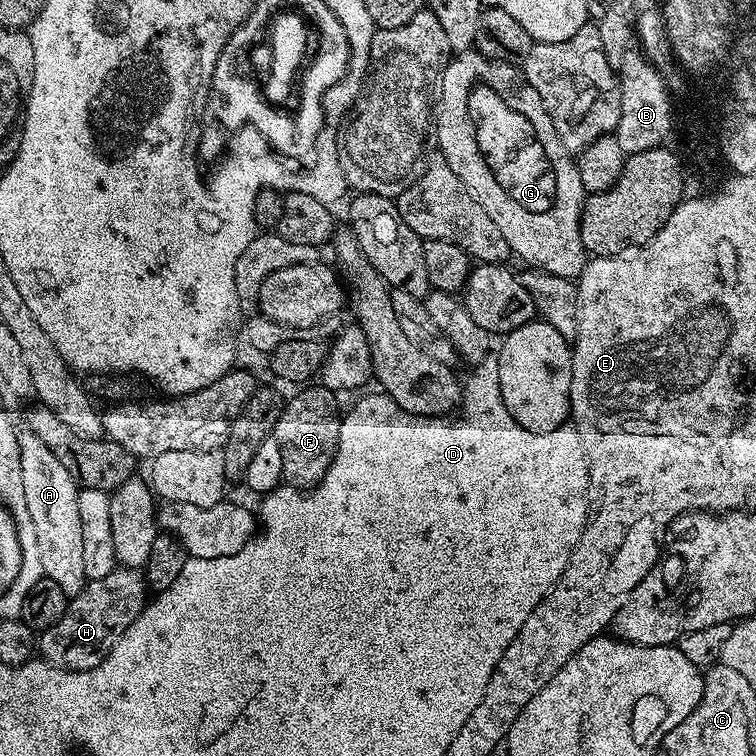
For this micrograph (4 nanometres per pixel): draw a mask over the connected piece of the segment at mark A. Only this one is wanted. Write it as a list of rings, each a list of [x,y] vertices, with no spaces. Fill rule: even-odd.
[[[32,431],[19,433],[21,450],[20,480],[25,487],[26,507],[34,522],[35,537],[41,550],[42,570],[69,598],[82,591],[89,578],[86,574],[86,561],[82,555],[82,514],[78,514],[78,494],[80,488],[76,480],[54,458],[50,446],[42,442]]]

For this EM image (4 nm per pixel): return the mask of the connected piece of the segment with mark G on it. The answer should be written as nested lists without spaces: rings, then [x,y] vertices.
[[[460,50],[455,53],[445,63],[444,71],[440,73],[440,83],[438,85],[438,103],[434,108],[434,138],[440,142],[439,155],[448,163],[450,170],[458,174],[458,178],[468,188],[468,193],[490,214],[490,218],[502,230],[502,235],[506,237],[506,242],[512,247],[513,253],[525,260],[525,265],[541,272],[558,274],[569,278],[579,277],[586,263],[586,253],[582,244],[582,234],[580,233],[580,219],[584,209],[586,193],[582,186],[582,178],[578,178],[578,170],[573,157],[564,149],[558,134],[554,130],[554,122],[550,114],[544,108],[542,98],[534,86],[524,77],[523,71],[515,63],[507,60],[491,60],[475,50]]]

